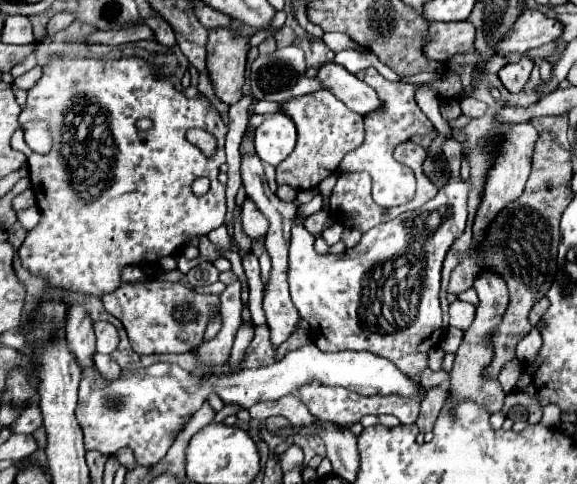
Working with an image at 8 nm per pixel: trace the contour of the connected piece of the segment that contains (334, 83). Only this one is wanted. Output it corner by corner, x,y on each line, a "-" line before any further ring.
333,61
321,65
317,79
321,81
323,89
331,91
335,97
339,97
339,101
343,101
351,111
359,115
367,115
371,109
379,109
379,97
375,89

